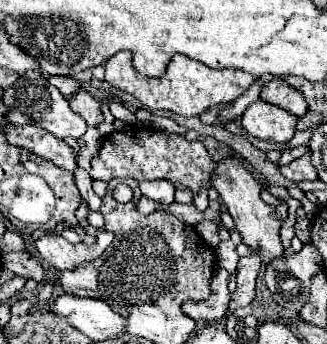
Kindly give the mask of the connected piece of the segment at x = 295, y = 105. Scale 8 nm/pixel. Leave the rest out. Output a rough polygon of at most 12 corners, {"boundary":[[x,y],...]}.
{"boundary":[[283,79],[263,85],[261,99],[295,117],[307,113],[301,91]]}

